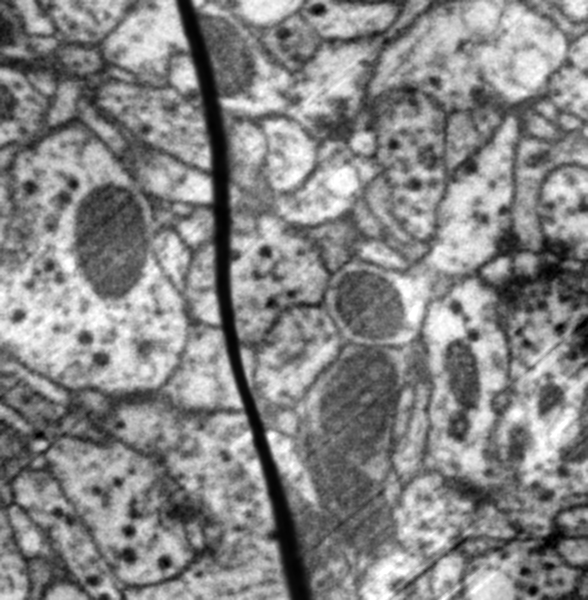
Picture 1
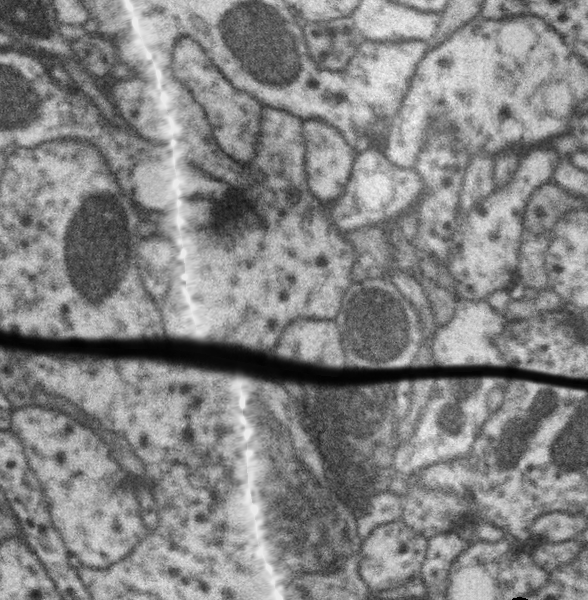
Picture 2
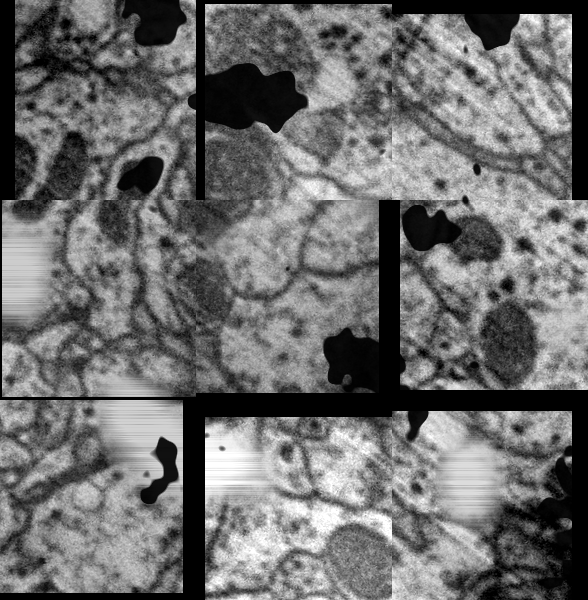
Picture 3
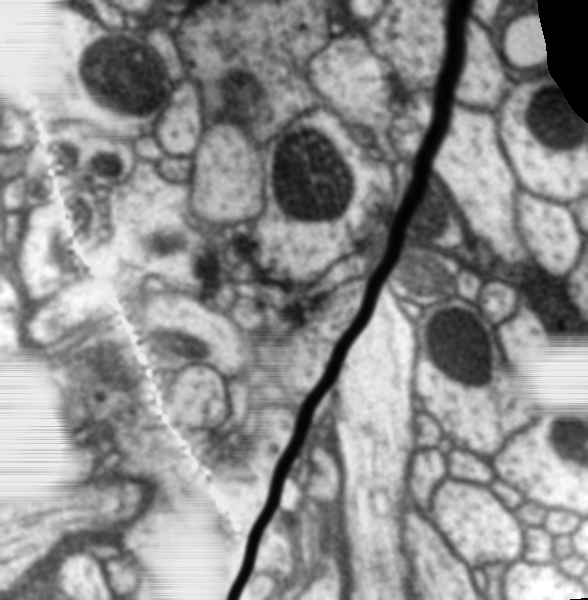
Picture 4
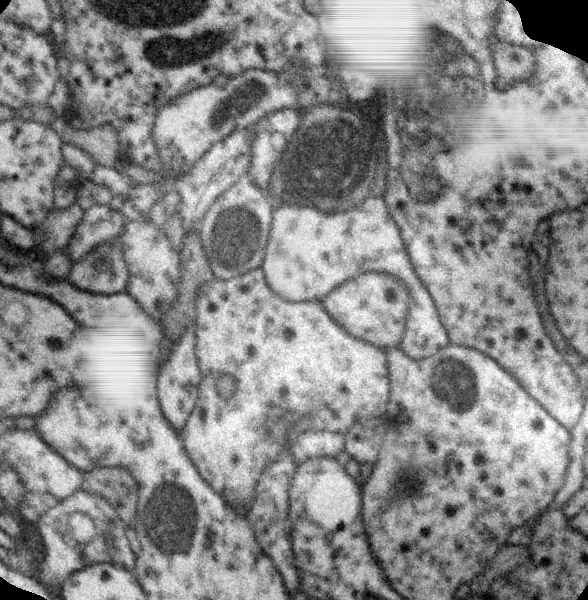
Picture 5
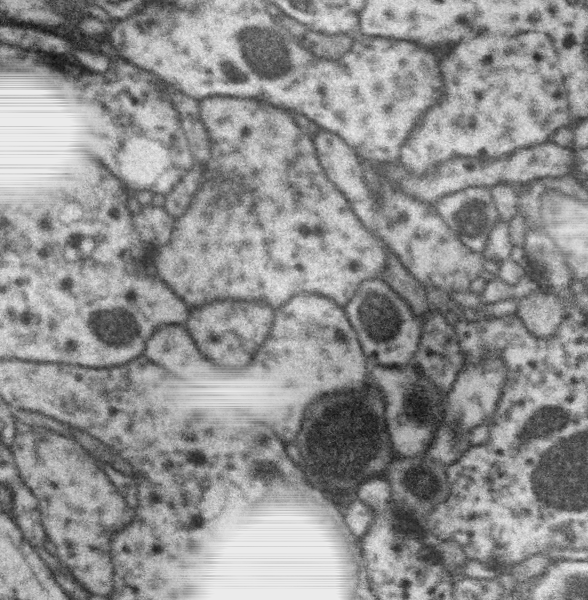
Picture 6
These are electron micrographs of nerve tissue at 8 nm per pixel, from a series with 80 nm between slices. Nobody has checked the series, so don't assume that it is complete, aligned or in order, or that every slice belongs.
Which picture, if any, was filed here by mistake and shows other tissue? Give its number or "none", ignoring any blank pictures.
4

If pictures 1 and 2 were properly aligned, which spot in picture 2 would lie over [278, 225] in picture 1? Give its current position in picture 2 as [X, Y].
[305, 226]

